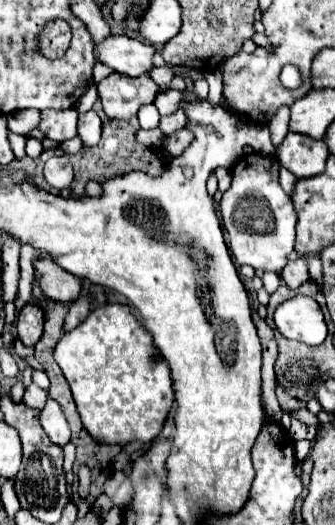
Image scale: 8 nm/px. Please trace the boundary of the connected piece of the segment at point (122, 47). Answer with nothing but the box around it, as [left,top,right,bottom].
[97,35,157,77]

